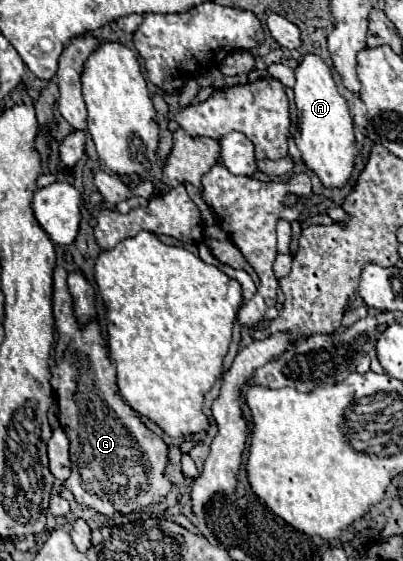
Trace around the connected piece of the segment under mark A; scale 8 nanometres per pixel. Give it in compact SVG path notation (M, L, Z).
M305 55L295 69L295 77L297 83L293 91L299 109L299 129L295 135L295 143L301 151L301 159L325 187L341 189L349 181L357 157L353 117L349 115L347 101L339 95L337 85L331 77L331 69L317 55Z

